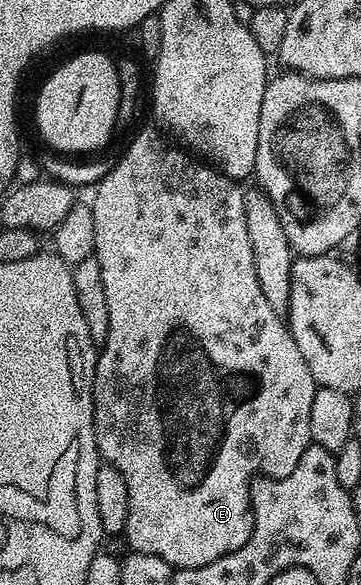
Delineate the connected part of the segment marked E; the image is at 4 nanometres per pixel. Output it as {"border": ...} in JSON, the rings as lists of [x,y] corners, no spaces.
{"border":[[[139,131],[131,136],[124,156],[112,168],[109,166],[104,178],[95,184],[96,196],[90,200],[94,213],[95,256],[102,269],[106,309],[110,309],[110,329],[106,341],[99,348],[92,382],[94,437],[101,460],[118,469],[118,473],[126,477],[126,489],[130,489],[130,517],[126,532],[129,548],[162,557],[162,561],[172,567],[201,567],[246,545],[252,532],[253,513],[248,484],[253,478],[261,475],[281,479],[294,473],[298,457],[302,457],[310,442],[310,404],[314,401],[317,386],[306,365],[306,357],[302,357],[302,349],[298,349],[285,320],[270,309],[262,293],[262,285],[258,285],[258,277],[254,273],[254,249],[250,249],[250,233],[246,233],[245,188],[207,162],[196,157],[188,159],[187,150],[171,147],[158,132]]]}

